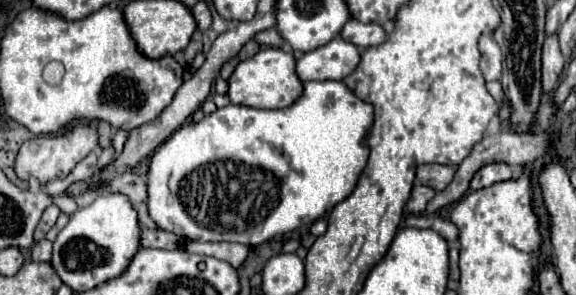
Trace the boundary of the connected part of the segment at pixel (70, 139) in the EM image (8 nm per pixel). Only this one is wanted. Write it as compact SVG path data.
M76 125L64 135L40 135L20 147L16 157L16 173L22 179L28 179L32 175L40 181L40 185L46 185L52 179L64 179L78 161L82 161L90 151L94 151L94 147L98 147L98 131L90 125Z

